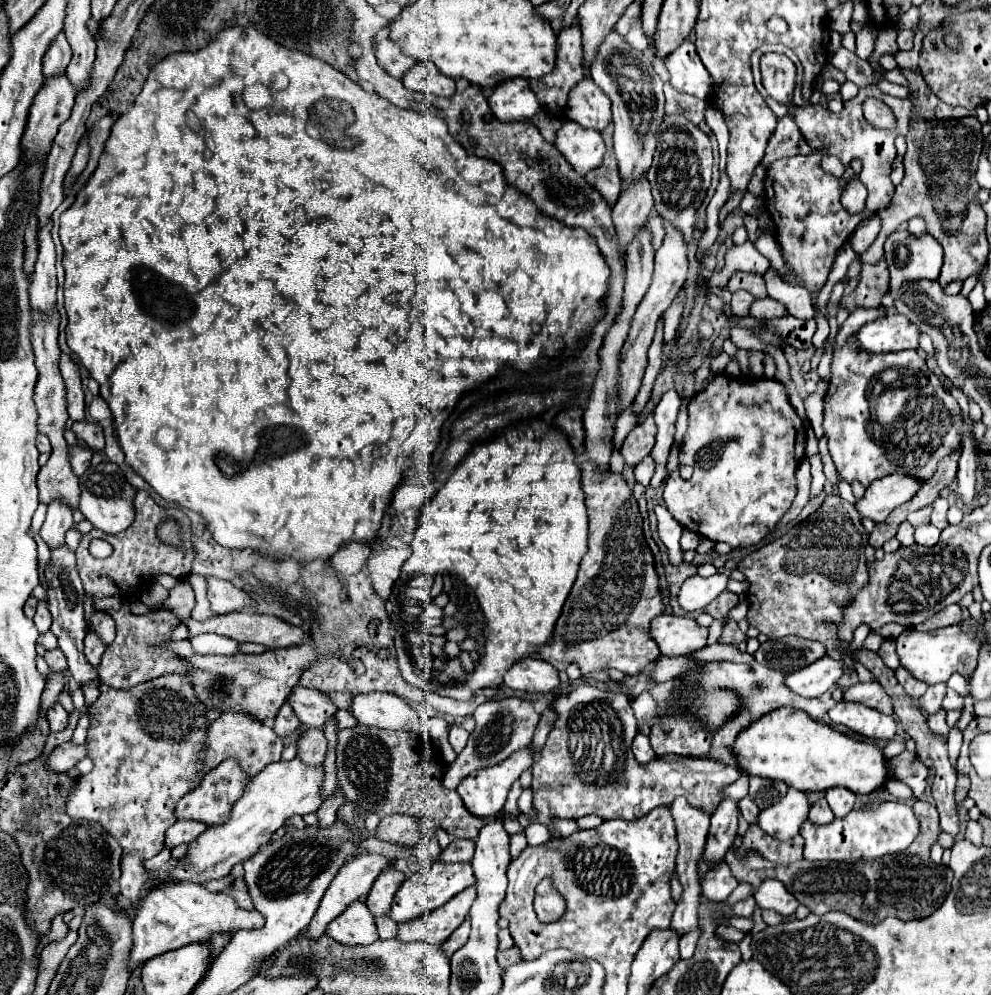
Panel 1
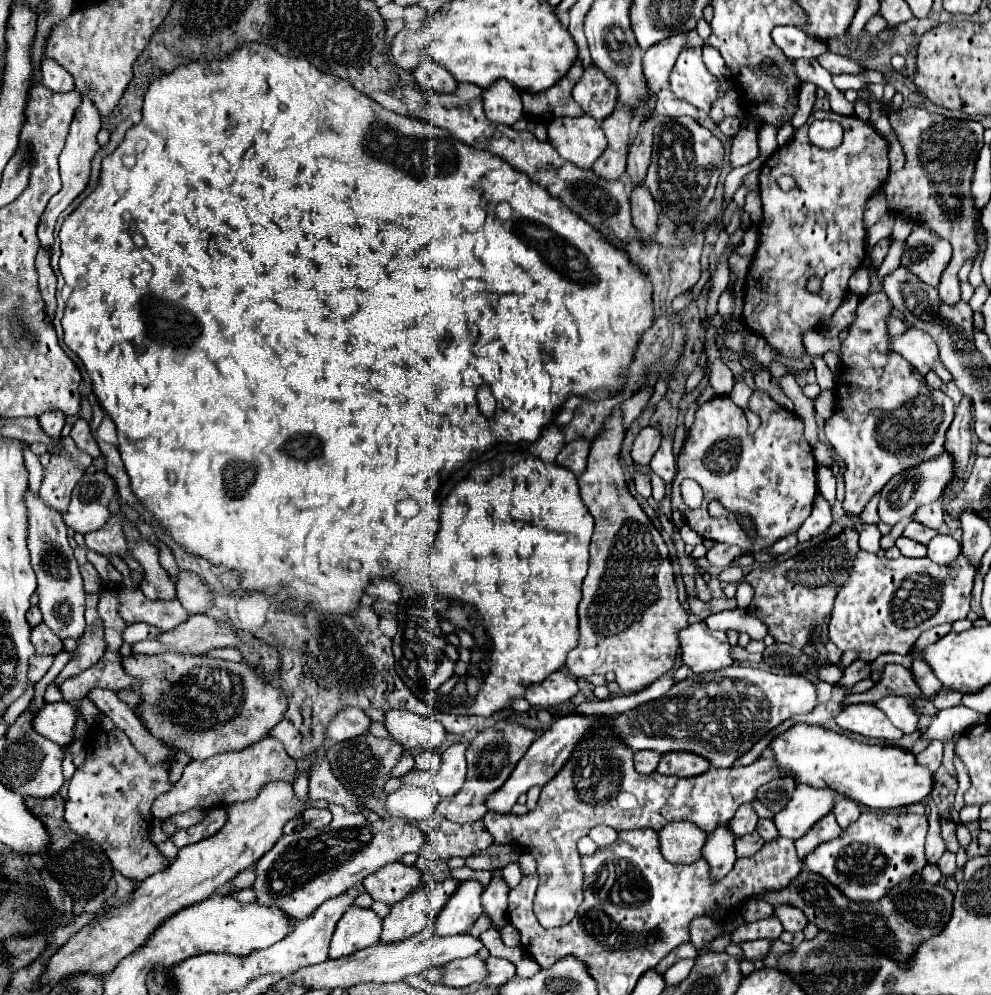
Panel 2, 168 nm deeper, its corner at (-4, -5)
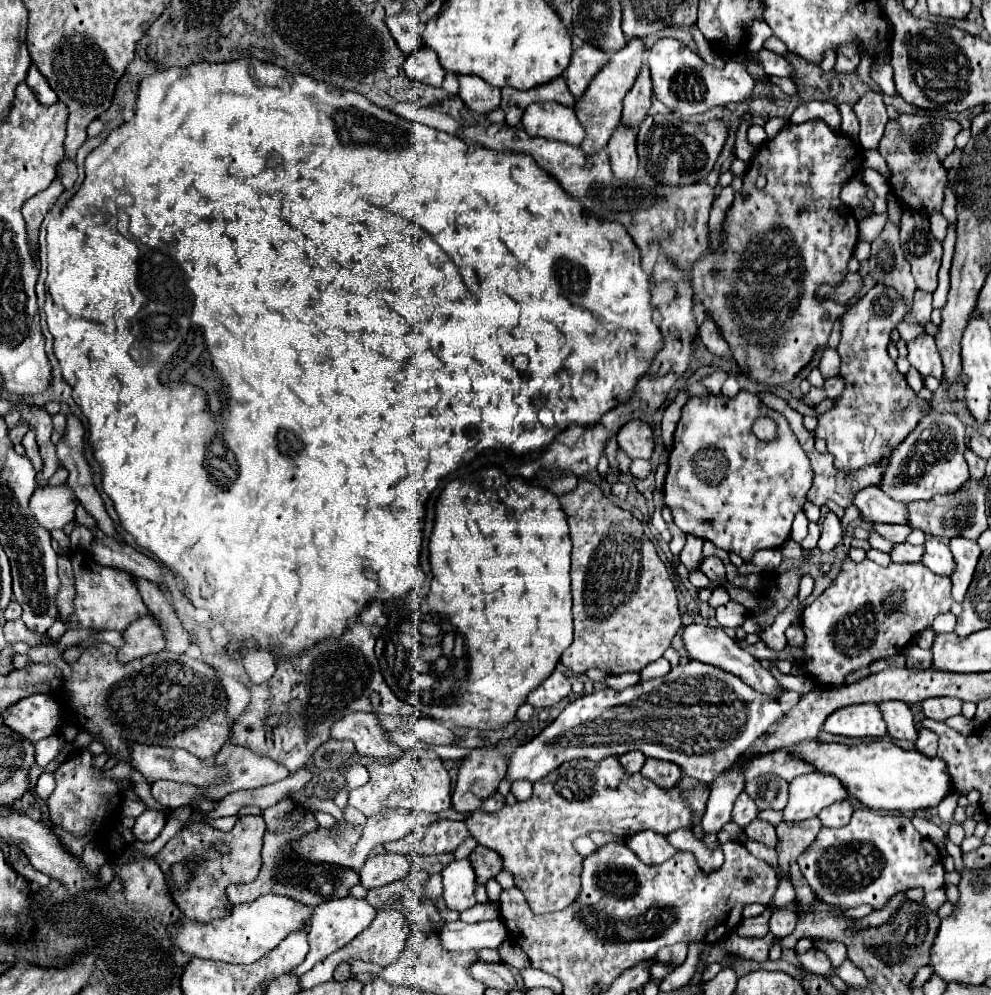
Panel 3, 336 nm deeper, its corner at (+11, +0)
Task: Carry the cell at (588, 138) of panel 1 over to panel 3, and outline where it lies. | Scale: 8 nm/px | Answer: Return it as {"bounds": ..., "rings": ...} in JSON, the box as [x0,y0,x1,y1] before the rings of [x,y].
{"bounds":[522,103,584,145],"rings":[[[532,103],[522,115],[524,131],[532,137],[564,141],[576,145],[584,139],[584,129],[572,107],[560,103]]]}

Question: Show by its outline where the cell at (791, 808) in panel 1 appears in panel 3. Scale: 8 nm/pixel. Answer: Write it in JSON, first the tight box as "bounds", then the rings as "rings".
{"bounds":[784,773,848,821],"rings":[[[828,773],[800,775],[790,783],[790,799],[784,813],[784,821],[804,821],[816,817],[824,807],[848,799],[846,787]]]}

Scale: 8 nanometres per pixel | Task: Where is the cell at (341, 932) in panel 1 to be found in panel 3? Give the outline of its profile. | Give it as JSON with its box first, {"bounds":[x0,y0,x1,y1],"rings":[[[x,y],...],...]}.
{"bounds":[290,895,376,975],"rings":[[[346,895],[342,899],[332,899],[332,901],[324,901],[320,903],[314,911],[312,911],[312,921],[310,921],[310,931],[308,931],[308,945],[310,951],[304,959],[302,965],[298,965],[294,971],[290,971],[292,975],[304,975],[306,971],[310,971],[320,959],[324,959],[326,955],[338,951],[340,947],[348,945],[356,935],[360,935],[376,917],[376,909],[366,901],[366,899],[356,899],[352,895]]]}

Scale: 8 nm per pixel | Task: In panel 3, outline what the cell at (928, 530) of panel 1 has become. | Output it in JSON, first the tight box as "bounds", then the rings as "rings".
{"bounds":[922,537,956,577],"rings":[[[926,537],[926,553],[922,557],[922,563],[932,573],[944,575],[944,577],[950,577],[956,571],[956,563],[950,547],[938,537]]]}

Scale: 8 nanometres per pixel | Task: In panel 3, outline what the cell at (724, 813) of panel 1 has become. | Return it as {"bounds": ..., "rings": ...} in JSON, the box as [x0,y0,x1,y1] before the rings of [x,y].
{"bounds":[732,793,758,827],"rings":[[[742,793],[736,803],[734,803],[734,809],[732,809],[732,821],[740,827],[746,827],[750,821],[754,821],[758,815],[758,807],[756,803],[746,795]]]}

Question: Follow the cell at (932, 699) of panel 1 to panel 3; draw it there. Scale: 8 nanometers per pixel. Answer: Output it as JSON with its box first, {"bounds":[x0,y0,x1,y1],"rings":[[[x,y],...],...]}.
{"bounds":[922,697,962,721],"rings":[[[934,697],[922,703],[924,715],[936,721],[946,721],[948,717],[960,715],[960,709],[962,709],[962,699],[952,699],[952,697]]]}

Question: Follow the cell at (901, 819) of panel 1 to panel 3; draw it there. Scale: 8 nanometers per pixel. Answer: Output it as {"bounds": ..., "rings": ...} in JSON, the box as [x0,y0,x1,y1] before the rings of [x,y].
{"bounds":[798,809,946,913],"rings":[[[858,809],[854,811],[848,825],[838,829],[828,829],[828,827],[820,829],[812,847],[808,847],[804,855],[800,855],[798,865],[802,869],[802,875],[810,883],[812,891],[816,893],[816,897],[834,907],[846,909],[858,905],[872,905],[872,909],[884,909],[896,893],[902,893],[912,887],[920,887],[924,891],[922,905],[932,913],[936,913],[946,901],[946,889],[944,889],[946,871],[944,871],[942,855],[930,839],[922,837],[914,829],[910,817],[904,815],[882,815],[872,809]]]}

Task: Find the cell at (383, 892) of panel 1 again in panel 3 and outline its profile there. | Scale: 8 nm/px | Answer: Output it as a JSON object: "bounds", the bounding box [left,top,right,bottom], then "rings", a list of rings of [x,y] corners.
{"bounds":[358,853,410,889],"rings":[[[384,853],[370,857],[368,863],[364,863],[364,867],[358,871],[358,875],[360,875],[360,883],[366,889],[372,889],[394,883],[406,877],[408,871],[410,871],[410,861],[406,855]]]}

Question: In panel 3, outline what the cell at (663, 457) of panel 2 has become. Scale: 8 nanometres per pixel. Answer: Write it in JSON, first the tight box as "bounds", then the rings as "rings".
{"bounds":[630,459,652,477],"rings":[[[636,459],[636,461],[632,461],[632,465],[630,465],[632,477],[648,477],[650,471],[652,471],[650,461],[644,461],[644,459]]]}

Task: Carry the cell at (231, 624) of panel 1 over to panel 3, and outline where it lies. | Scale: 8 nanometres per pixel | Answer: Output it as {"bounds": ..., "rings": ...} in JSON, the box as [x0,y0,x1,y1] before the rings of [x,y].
{"bounds":[116,615,164,663],"rings":[[[150,615],[130,623],[130,627],[122,631],[122,637],[124,645],[118,649],[116,655],[120,663],[128,663],[132,659],[140,659],[150,653],[160,653],[164,649],[164,633],[160,631],[158,621]]]}

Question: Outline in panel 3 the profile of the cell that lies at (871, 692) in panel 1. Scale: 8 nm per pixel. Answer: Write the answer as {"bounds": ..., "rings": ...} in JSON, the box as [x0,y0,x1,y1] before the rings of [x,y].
{"bounds":[880,701,918,741],"rings":[[[884,701],[884,703],[880,703],[880,711],[882,711],[882,717],[888,725],[888,735],[892,739],[908,739],[908,741],[918,739],[914,715],[906,703]]]}

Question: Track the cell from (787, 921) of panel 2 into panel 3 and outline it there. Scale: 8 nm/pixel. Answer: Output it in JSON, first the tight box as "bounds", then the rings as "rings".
{"bounds":[770,909,798,937],"rings":[[[778,909],[772,913],[772,919],[770,919],[770,931],[776,935],[776,937],[788,937],[794,927],[796,927],[796,921],[798,921],[798,915],[790,909]]]}

